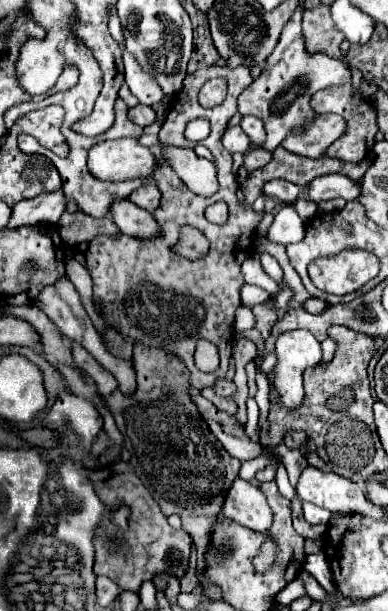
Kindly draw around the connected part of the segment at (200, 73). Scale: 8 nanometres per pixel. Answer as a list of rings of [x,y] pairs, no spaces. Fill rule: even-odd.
[[[208,66],[202,70],[196,70],[194,74],[188,74],[184,78],[182,90],[174,96],[174,102],[168,110],[168,116],[164,120],[164,126],[160,130],[160,148],[178,146],[178,148],[190,148],[190,144],[184,138],[184,128],[188,120],[194,120],[196,116],[206,116],[212,124],[212,154],[216,156],[218,176],[220,176],[220,190],[212,196],[198,196],[194,194],[180,178],[178,174],[164,162],[154,172],[154,182],[162,194],[162,202],[158,210],[154,212],[154,218],[162,230],[162,236],[158,238],[132,238],[126,234],[114,234],[114,236],[96,236],[92,242],[88,242],[88,250],[84,252],[86,268],[94,280],[94,296],[96,300],[104,300],[104,308],[108,308],[108,316],[132,336],[132,340],[144,340],[144,344],[160,346],[164,350],[176,352],[190,368],[192,374],[192,386],[212,388],[218,378],[226,376],[228,360],[232,356],[232,342],[234,342],[234,314],[240,302],[240,288],[244,284],[244,276],[240,272],[240,262],[236,262],[236,250],[238,250],[238,238],[248,244],[252,234],[256,234],[258,224],[264,216],[262,212],[256,212],[252,206],[238,204],[236,190],[238,182],[232,174],[232,156],[222,146],[222,136],[226,132],[228,120],[238,112],[238,96],[242,90],[252,82],[250,72],[246,66],[238,66],[234,70],[230,68],[218,68]],[[210,78],[228,78],[228,96],[220,106],[214,108],[202,108],[196,100],[198,90],[204,82]],[[228,200],[230,218],[228,224],[218,226],[206,220],[204,210],[206,206]],[[182,224],[196,226],[208,240],[210,240],[210,252],[202,260],[186,260],[172,252],[172,244],[178,242],[178,228]],[[200,338],[206,338],[214,342],[220,348],[220,368],[212,374],[200,372],[194,366],[194,350],[196,342]]]

